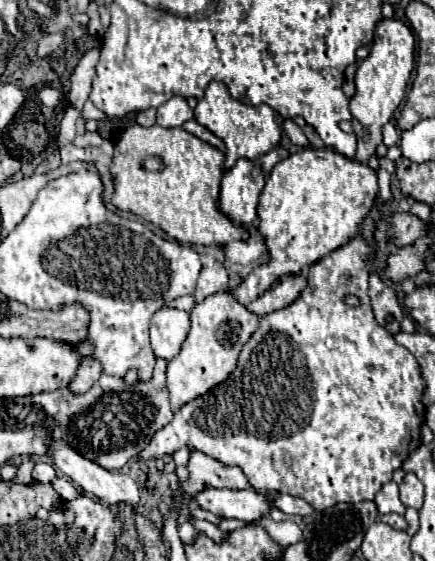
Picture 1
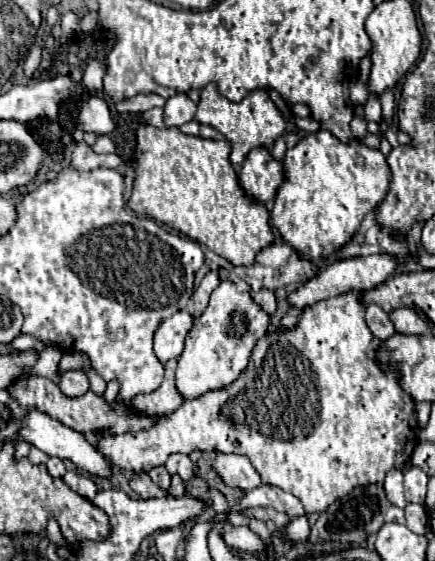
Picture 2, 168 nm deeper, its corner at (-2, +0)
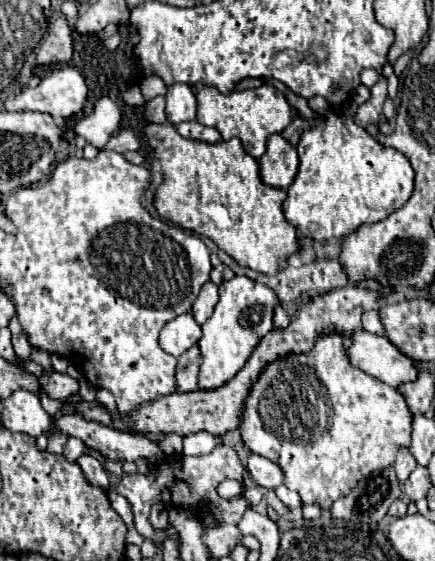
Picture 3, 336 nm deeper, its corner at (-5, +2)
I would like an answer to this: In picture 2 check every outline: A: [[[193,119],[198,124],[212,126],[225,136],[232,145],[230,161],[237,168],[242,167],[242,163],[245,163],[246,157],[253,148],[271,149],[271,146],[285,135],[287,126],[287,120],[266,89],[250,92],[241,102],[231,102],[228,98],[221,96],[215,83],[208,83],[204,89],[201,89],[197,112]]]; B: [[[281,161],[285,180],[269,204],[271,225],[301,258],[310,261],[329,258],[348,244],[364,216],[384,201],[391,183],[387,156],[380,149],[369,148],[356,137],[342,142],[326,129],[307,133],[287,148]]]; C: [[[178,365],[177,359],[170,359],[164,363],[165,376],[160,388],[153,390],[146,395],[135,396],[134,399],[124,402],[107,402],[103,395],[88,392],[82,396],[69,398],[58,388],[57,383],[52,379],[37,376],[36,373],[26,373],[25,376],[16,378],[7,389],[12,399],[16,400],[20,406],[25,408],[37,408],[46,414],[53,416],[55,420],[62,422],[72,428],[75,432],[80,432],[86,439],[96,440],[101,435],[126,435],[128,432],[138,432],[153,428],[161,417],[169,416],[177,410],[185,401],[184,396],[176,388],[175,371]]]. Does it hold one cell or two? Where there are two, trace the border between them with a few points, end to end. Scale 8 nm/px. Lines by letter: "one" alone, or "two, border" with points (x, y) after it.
A: one
B: one
C: two, border (123, 402), (136, 411), (160, 417)

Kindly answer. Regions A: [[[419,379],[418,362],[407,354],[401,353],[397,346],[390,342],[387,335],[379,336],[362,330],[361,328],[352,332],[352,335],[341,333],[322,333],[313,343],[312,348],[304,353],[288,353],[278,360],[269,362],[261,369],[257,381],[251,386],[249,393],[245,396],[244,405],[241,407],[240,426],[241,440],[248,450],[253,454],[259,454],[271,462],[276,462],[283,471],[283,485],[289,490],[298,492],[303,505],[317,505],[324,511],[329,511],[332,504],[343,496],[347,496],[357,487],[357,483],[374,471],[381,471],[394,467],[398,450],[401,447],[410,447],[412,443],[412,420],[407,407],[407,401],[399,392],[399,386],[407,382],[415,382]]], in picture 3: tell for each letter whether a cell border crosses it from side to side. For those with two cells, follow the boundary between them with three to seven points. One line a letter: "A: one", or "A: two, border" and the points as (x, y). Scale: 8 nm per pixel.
A: two, border (351, 335), (349, 347), (346, 350), (348, 359), (358, 368), (398, 389)

